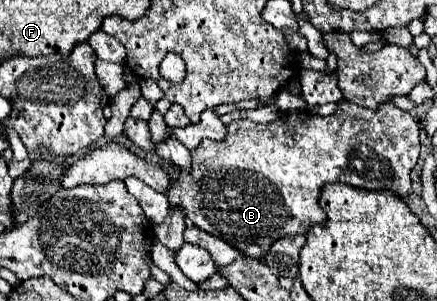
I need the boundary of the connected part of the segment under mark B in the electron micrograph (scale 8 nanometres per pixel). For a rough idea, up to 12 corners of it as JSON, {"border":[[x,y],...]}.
{"border":[[385,102],[233,120],[167,192],[249,258],[327,220],[325,184],[411,194]]}

